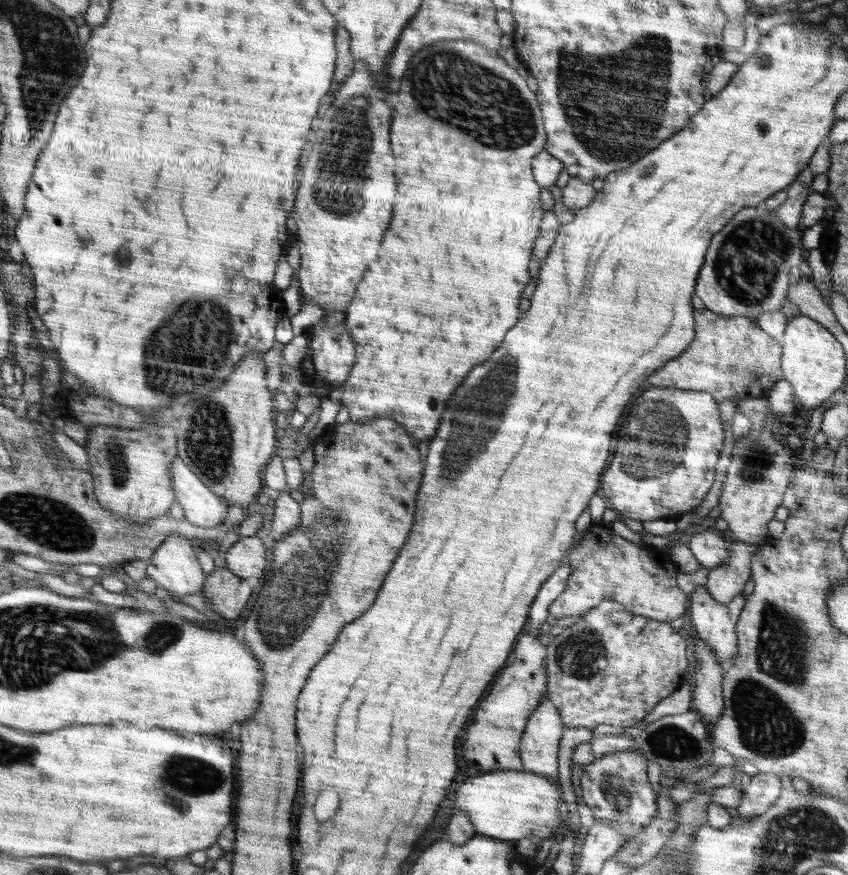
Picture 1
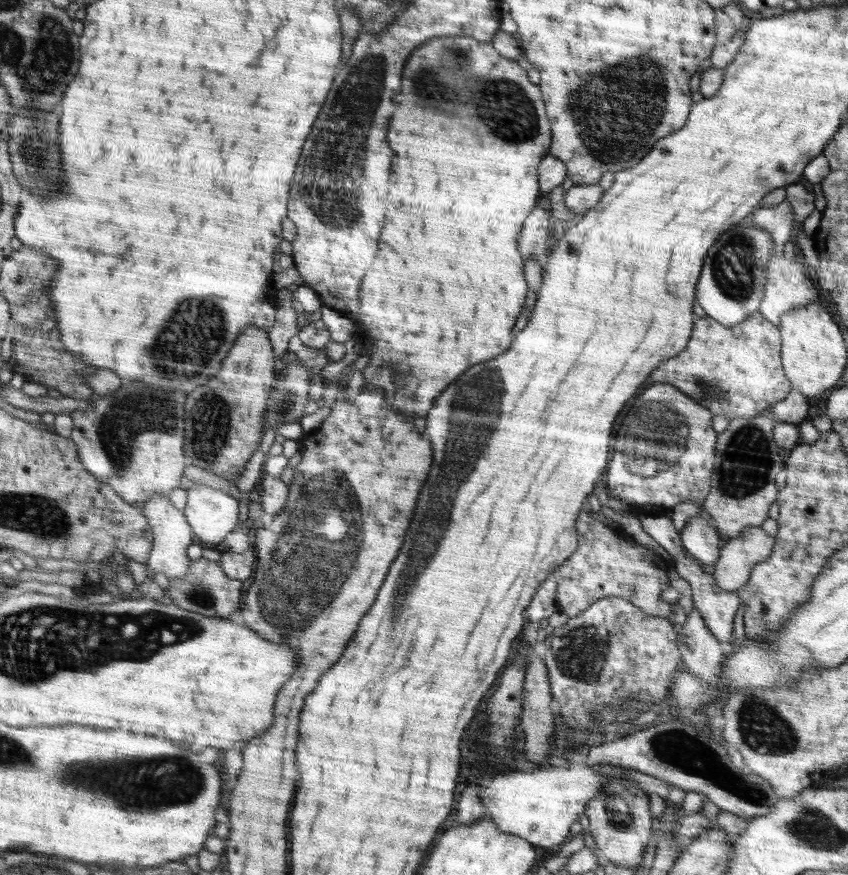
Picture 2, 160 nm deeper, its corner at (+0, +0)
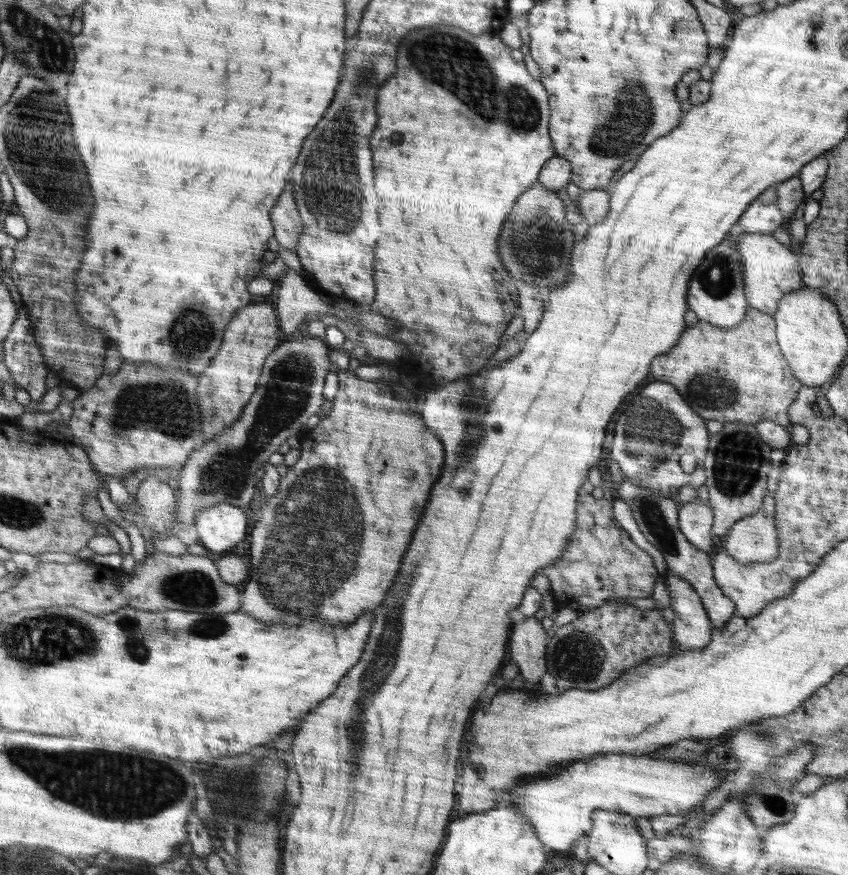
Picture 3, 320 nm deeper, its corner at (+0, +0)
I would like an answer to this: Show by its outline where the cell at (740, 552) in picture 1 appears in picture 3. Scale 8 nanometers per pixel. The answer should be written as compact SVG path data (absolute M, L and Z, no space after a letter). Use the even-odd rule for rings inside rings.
M760 509L750 516L741 518L727 532L726 545L723 547L727 553L739 563L771 561L778 556L779 534L774 517L767 517L767 514Z

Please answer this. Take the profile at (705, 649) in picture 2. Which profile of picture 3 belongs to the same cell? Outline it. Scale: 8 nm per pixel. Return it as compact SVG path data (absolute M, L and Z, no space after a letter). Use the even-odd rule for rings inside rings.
M666 570L660 577L668 592L675 618L670 622L674 645L682 650L704 648L712 636L713 626L693 586L681 576Z

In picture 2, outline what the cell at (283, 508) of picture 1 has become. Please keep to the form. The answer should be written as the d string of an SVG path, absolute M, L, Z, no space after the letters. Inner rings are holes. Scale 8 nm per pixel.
M265 476L261 477L258 489L263 498L261 505L264 514L262 514L261 521L266 526L287 504L289 486L286 486L279 478Z

